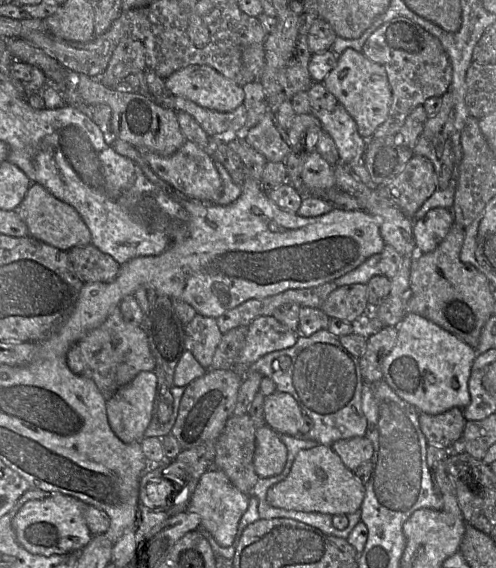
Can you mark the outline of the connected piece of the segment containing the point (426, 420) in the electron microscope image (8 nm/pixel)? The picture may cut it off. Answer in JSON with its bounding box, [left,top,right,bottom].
[419,407,467,449]

